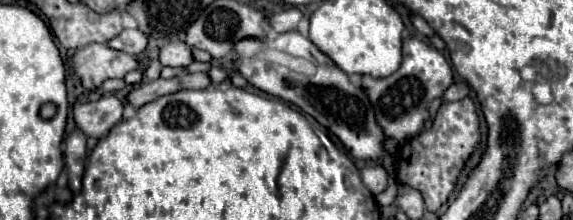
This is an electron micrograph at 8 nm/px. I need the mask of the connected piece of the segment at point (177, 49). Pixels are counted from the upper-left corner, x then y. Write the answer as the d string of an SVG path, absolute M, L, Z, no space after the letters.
M167 42L159 50L159 62L171 68L187 68L193 62L193 52L185 42Z

